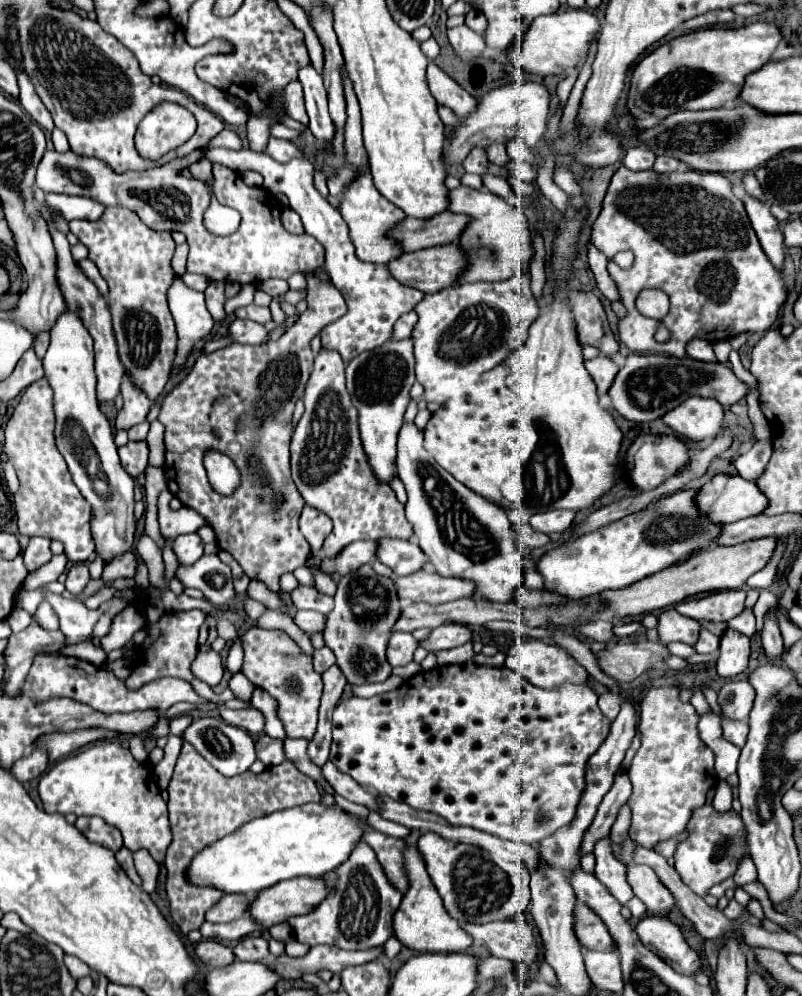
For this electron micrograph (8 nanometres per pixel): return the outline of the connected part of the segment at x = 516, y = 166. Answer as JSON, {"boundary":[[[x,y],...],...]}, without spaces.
{"boundary":[[[510,160],[508,164],[504,164],[510,170],[510,176],[522,182],[532,182],[534,180],[534,172],[532,166],[526,162],[518,162],[518,160]]]}

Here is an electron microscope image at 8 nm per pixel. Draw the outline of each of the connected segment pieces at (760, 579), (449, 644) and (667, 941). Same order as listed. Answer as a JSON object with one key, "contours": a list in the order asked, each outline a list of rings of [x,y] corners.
{"contours":[[[[778,538],[778,544],[776,544],[776,550],[774,552],[776,554],[772,556],[772,560],[768,560],[768,564],[760,572],[756,572],[756,574],[752,574],[748,578],[748,582],[746,582],[748,588],[756,588],[756,590],[770,588],[770,584],[776,578],[776,566],[780,564],[780,554],[784,554],[784,538]]],[[[444,624],[432,630],[430,638],[426,642],[422,642],[422,646],[430,652],[430,650],[448,650],[454,646],[462,646],[466,642],[474,640],[474,632],[464,626],[464,624]]],[[[644,916],[634,930],[642,944],[668,962],[676,972],[692,976],[700,970],[698,954],[686,944],[680,928],[666,916]]]]}

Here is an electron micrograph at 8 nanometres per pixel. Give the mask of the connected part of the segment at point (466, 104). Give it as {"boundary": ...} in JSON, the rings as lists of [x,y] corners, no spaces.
{"boundary":[[[434,62],[428,64],[428,86],[438,104],[452,108],[458,116],[468,116],[476,110],[476,98],[470,96],[458,82],[454,82]]]}

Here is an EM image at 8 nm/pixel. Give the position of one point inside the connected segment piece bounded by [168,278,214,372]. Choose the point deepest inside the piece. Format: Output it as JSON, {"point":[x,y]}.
{"point":[193,322]}

